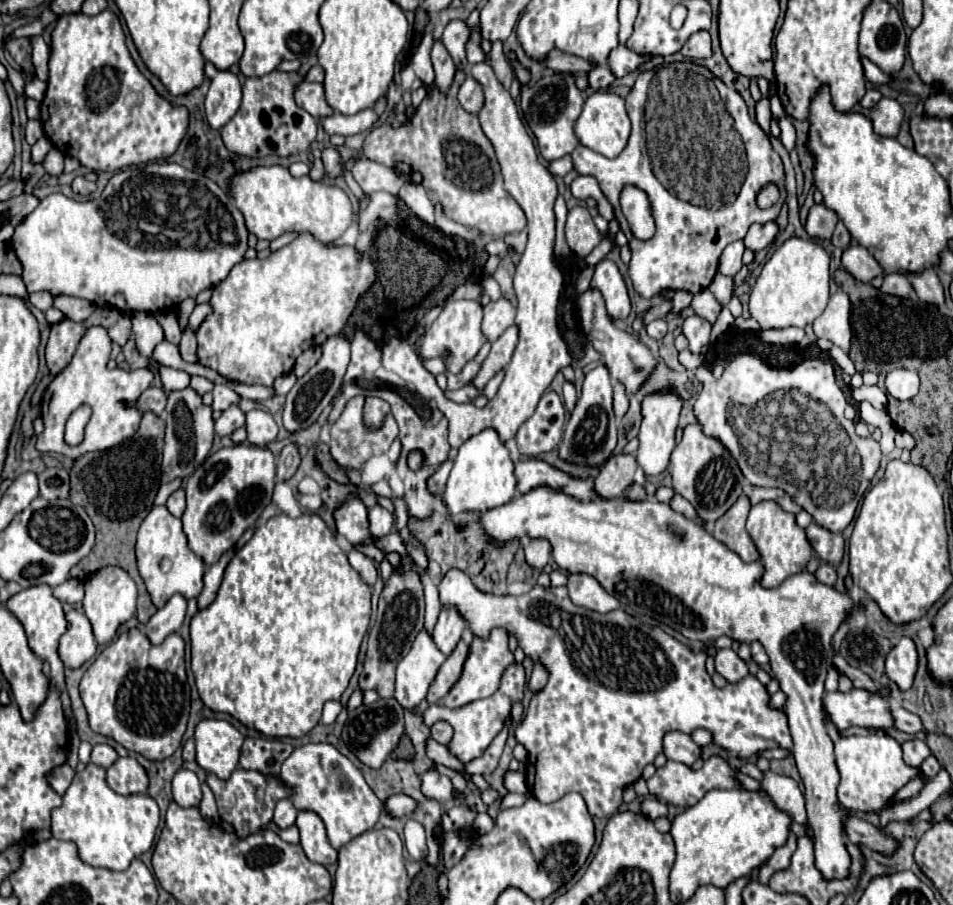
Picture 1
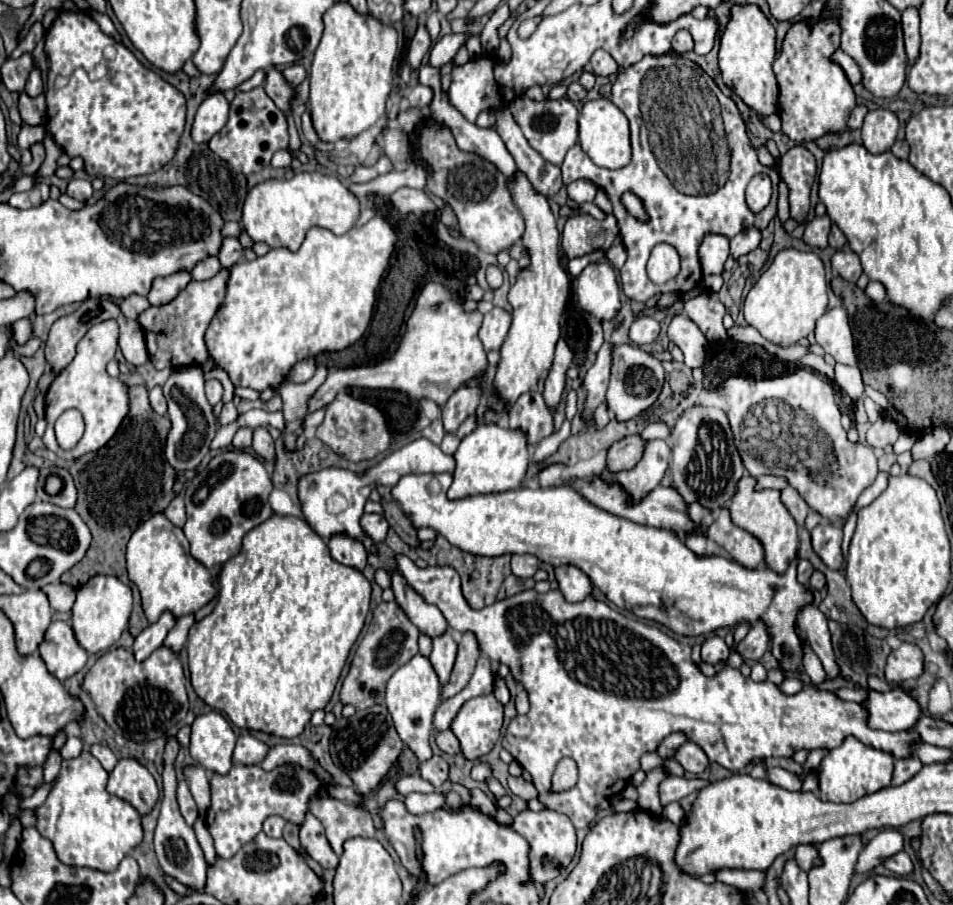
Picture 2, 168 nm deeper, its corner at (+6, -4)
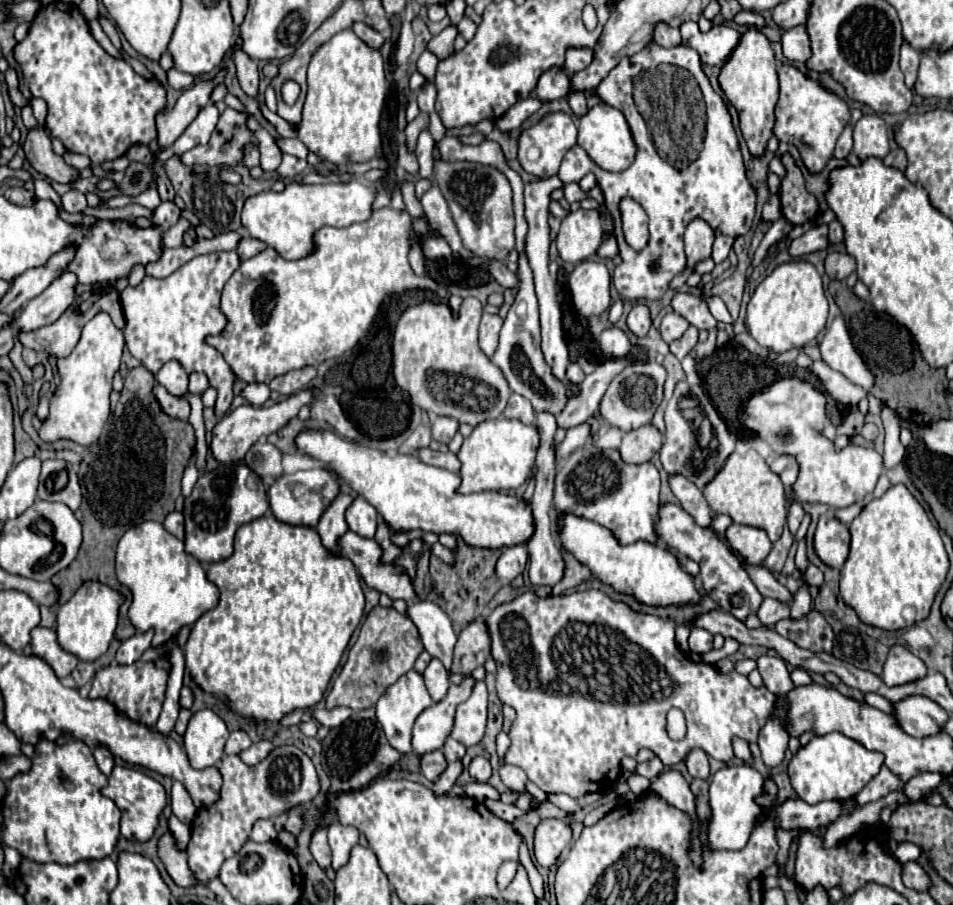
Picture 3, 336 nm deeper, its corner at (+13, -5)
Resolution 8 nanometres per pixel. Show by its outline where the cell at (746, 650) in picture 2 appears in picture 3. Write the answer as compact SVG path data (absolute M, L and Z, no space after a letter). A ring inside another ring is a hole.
M764 598L756 616L760 618L764 628L772 628L778 620L784 620L790 616L790 608L774 598Z

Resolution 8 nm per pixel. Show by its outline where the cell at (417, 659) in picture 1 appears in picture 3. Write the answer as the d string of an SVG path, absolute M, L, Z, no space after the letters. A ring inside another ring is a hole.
M416 670L406 672L406 676L400 676L394 684L390 684L390 688L386 688L386 692L382 694L382 698L376 704L376 718L382 724L382 730L388 738L388 742L402 754L410 754L412 752L412 726L414 720L418 718L418 714L432 706L432 698L424 686L424 678L422 674L418 674Z

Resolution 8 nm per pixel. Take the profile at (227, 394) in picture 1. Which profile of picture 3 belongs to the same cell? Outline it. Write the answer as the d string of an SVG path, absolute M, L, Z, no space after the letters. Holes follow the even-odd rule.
M198 372L190 374L190 386L188 386L190 394L202 396L208 388L210 388L210 384L208 384L208 380L206 380L206 376L204 376L204 374L198 374Z

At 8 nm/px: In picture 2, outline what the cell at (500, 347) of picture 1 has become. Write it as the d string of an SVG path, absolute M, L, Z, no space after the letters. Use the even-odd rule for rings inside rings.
M477 381L469 383L469 387L461 387L461 391L455 391L447 405L443 407L443 427L447 433L457 433L459 425L471 417L477 409L481 397L481 387L477 387Z

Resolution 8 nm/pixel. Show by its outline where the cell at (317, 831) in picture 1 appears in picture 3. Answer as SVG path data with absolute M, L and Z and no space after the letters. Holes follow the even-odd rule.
M318 828L312 838L310 838L310 852L314 856L314 860L318 862L320 868L328 868L330 866L330 846L328 846L328 838L326 838L326 830Z

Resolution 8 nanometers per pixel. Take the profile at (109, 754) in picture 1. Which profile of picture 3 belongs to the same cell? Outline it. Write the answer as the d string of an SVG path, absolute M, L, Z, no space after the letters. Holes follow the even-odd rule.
M98 746L98 748L92 750L92 754L94 754L94 760L96 760L98 768L100 768L106 776L110 776L112 766L114 766L114 756L110 754L110 750L104 748L104 746Z

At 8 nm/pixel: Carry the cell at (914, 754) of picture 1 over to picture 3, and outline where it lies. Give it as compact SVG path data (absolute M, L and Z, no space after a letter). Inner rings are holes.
M882 768L880 774L874 776L874 778L868 782L868 786L866 786L860 794L854 796L854 800L856 800L860 806L864 806L864 804L868 804L868 802L876 802L876 800L884 798L886 794L898 790L900 786L902 786L902 780L898 780L898 776L894 776L894 772L890 772L888 768Z

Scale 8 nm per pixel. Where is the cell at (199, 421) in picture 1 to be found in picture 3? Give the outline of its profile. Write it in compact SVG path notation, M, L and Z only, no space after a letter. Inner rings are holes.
M168 362L162 366L162 370L156 374L156 380L172 394L186 398L188 394L188 374L178 362Z

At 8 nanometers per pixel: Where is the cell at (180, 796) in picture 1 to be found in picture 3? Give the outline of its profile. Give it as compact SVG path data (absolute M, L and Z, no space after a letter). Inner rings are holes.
M176 780L172 784L172 792L170 792L170 804L172 804L172 812L174 816L184 822L184 824L192 824L192 820L196 818L198 808L192 804L190 794L186 792L186 788Z

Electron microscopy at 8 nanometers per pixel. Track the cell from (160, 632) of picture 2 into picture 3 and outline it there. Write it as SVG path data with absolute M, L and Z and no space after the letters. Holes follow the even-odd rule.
M154 630L148 632L138 632L132 638L128 638L126 642L122 642L122 646L116 652L116 662L118 664L134 664L136 660L140 660L142 652L150 646L154 636Z

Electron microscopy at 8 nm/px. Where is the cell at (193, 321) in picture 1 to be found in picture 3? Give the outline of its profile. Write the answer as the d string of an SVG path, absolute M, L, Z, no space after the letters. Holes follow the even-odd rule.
M234 250L230 252L212 252L206 256L196 256L186 262L180 270L168 278L150 278L144 276L140 286L126 288L120 294L122 310L126 316L126 346L134 358L142 362L150 372L158 372L166 362L176 360L188 374L204 373L210 380L210 386L218 390L218 400L214 404L216 418L222 418L232 402L232 384L234 374L224 362L222 354L208 346L204 338L208 334L218 334L226 326L226 318L220 312L220 292L234 270L240 266L240 258Z

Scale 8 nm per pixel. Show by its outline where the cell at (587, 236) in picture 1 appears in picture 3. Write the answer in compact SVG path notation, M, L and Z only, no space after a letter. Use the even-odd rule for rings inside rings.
M576 210L570 212L560 226L558 238L558 254L564 262L578 264L592 254L602 244L602 220L596 210Z

